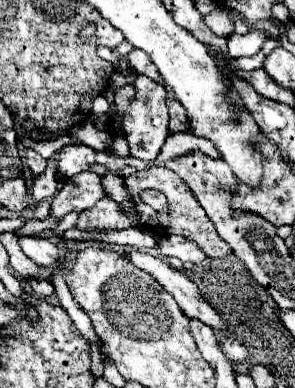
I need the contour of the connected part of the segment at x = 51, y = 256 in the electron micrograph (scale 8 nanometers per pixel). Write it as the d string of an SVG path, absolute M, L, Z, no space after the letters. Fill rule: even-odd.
M19 237L19 245L23 253L41 267L55 267L59 263L59 249L49 239Z

